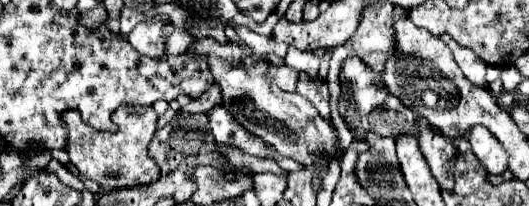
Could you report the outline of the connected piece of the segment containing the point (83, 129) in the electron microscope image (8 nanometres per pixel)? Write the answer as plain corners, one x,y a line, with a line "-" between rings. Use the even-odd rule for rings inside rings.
119,107
112,114
112,122
117,128
105,132
91,128
75,110
65,112
61,120
69,132
65,150
83,178
97,182
103,190
115,190
123,186
131,188
159,180
159,168
147,154
147,146
157,130
157,114
152,107
145,114
132,113
126,107

